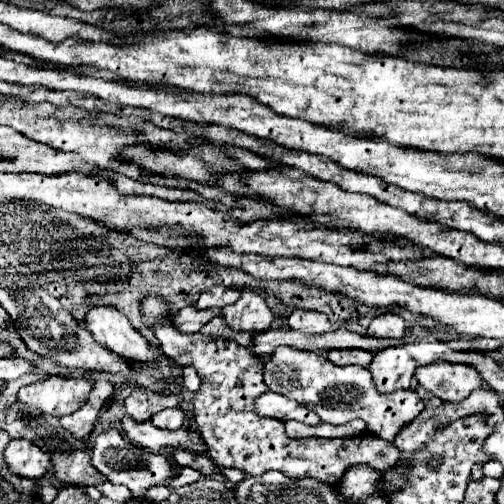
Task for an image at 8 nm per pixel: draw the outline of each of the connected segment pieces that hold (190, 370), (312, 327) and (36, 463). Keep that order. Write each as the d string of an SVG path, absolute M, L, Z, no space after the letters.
M192 366L184 367L183 375L185 377L184 385L189 391L196 392L199 390L201 379L198 377L196 370Z
M295 308L291 312L291 316L287 318L287 322L289 322L291 330L299 330L299 332L307 332L307 334L321 334L321 332L331 330L331 324L325 314L307 312L301 308Z
M15 438L7 444L5 460L15 474L29 480L43 478L51 462L47 452L43 452L41 448L37 448L33 442L25 438Z

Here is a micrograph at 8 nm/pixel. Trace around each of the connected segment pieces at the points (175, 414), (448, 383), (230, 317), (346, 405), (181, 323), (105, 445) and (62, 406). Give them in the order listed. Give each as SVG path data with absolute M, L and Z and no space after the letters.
M175 406L175 408L165 408L165 410L157 412L157 414L151 418L151 422L153 422L157 428L167 428L167 430L177 430L177 428L181 428L181 426L185 424L185 420L187 420L187 414L185 414L179 406Z
M431 362L419 366L415 378L443 402L461 402L471 394L471 390L483 384L481 374L475 368L453 362Z
M243 292L237 304L223 308L223 318L233 330L263 332L279 318L279 314L269 310L263 296L257 292Z
M287 346L277 348L275 354L265 362L263 378L271 392L297 400L299 404L313 410L323 422L347 424L359 418L367 424L367 428L375 436L387 442L393 442L397 432L423 412L423 400L415 390L397 390L395 394L381 394L375 386L369 368L363 366L341 368L329 362L325 356L293 350Z
M185 306L177 312L177 328L181 328L181 332L199 332L215 316L221 316L219 308L199 310L195 306Z
M105 430L97 436L95 440L95 448L91 452L91 464L93 468L103 474L109 482L113 484L123 484L131 490L131 494L135 498L143 498L143 494L157 484L167 484L169 478L175 476L177 468L171 466L171 462L161 456L161 454L153 454L153 452L145 452L143 448L137 448L133 444L129 444L119 430Z
M47 374L43 380L23 386L19 390L19 404L23 408L35 406L51 416L61 418L81 408L87 402L91 390L93 390L91 380Z

